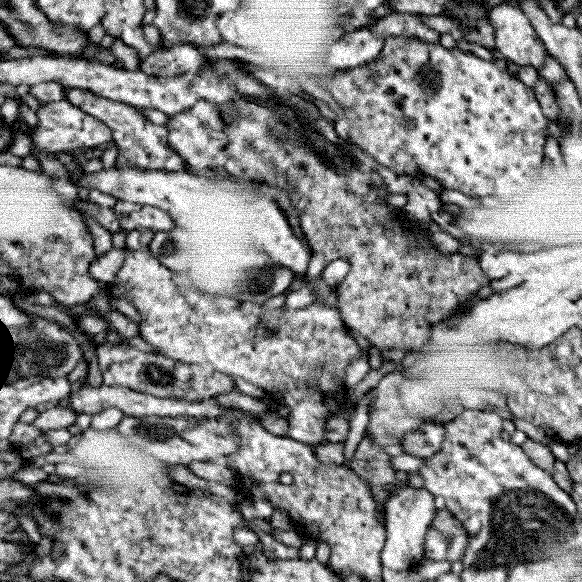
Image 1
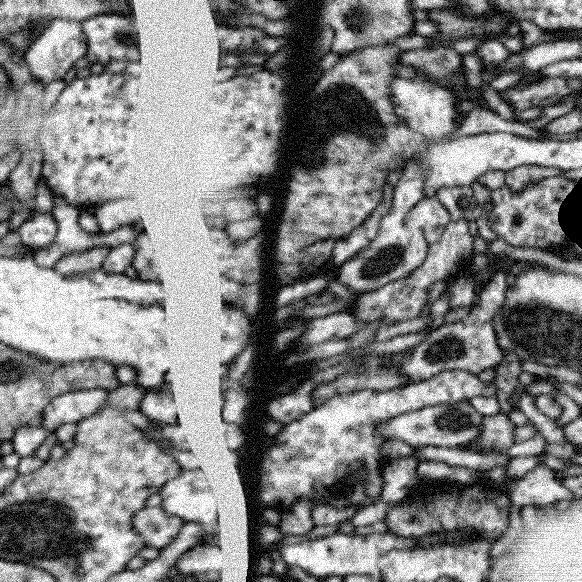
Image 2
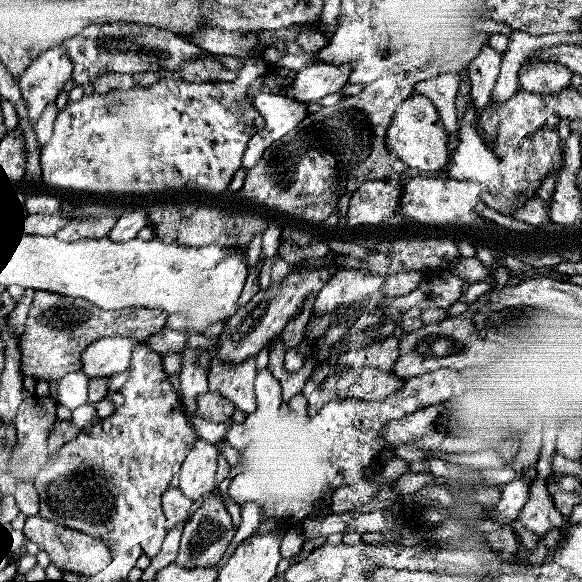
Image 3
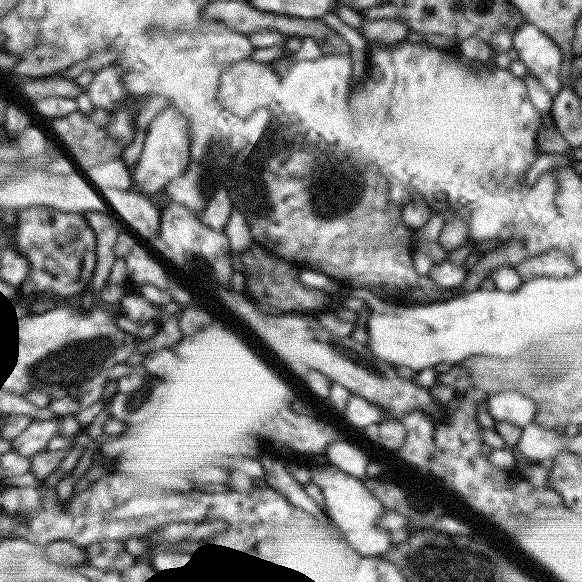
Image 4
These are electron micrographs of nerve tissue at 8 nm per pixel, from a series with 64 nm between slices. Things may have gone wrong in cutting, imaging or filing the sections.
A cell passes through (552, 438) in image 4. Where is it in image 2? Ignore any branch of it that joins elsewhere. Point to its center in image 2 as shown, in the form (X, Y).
(26, 441)

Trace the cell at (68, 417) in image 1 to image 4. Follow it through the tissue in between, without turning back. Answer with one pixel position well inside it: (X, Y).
(35, 439)

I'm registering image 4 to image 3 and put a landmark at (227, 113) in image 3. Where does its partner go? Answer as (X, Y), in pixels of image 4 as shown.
(382, 74)

